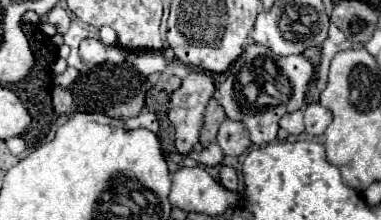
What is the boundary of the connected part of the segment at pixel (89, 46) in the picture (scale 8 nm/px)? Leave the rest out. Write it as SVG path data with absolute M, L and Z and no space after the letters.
M89 38L89 40L81 42L79 56L87 66L95 66L95 64L101 64L107 60L107 50L105 50L105 44L101 44L95 38Z

